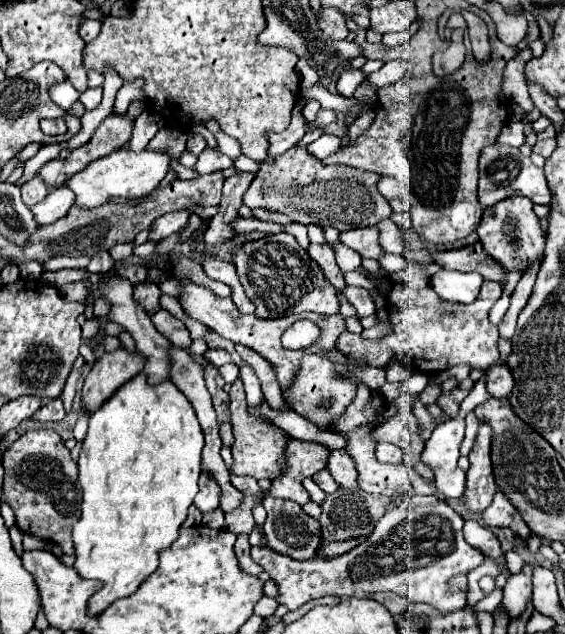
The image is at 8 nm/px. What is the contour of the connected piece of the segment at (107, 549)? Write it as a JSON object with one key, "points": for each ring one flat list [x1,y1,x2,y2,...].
{"points":[[143,374,123,384,115,396,89,418,89,432,79,456,79,482,83,488,81,516,73,526,75,564,81,578,103,582,103,588,91,596,87,614,99,616,119,598,131,596,147,576,159,566,159,552,179,538,179,528,187,518,187,508,197,494,201,472,203,434,191,402,173,382,149,386]]}

